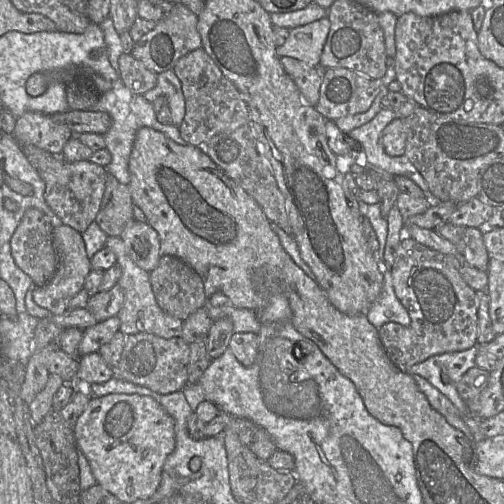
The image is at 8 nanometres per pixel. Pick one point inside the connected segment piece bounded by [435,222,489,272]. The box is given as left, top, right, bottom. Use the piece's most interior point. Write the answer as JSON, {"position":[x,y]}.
{"position":[469,242]}

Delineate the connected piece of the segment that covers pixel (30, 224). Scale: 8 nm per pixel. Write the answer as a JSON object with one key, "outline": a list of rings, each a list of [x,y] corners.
{"outline":[[[29,208],[11,238],[11,253],[16,265],[36,286],[47,284],[58,267],[53,230],[42,211]]]}

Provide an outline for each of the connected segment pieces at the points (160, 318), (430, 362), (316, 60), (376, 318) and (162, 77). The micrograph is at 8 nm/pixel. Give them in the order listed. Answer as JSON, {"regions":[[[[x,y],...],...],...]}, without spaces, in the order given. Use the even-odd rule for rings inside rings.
{"regions":[[[[108,236],[105,247],[116,255],[116,263],[119,264],[122,271],[118,284],[122,289],[124,302],[117,315],[120,320],[119,331],[127,336],[144,332],[165,339],[180,337],[184,320],[170,316],[159,307],[153,294],[150,273],[141,269],[132,261],[120,237]]],[[[476,344],[467,350],[434,355],[413,365],[407,370],[407,373],[417,374],[428,380],[449,398],[459,412],[463,411],[468,415],[467,405],[460,397],[456,385],[469,369],[476,366],[477,354]]],[[[327,16],[290,29],[286,42],[276,48],[277,55],[293,57],[311,67],[320,67],[320,58],[330,30]]],[[[384,271],[381,294],[366,312],[369,322],[378,330],[384,324],[395,322],[408,326],[411,322],[408,311],[395,295],[390,271]]],[[[173,69],[159,73],[156,86],[143,96],[151,103],[158,97],[165,97],[170,108],[173,124],[180,126],[185,116],[185,98],[181,81]]]]}

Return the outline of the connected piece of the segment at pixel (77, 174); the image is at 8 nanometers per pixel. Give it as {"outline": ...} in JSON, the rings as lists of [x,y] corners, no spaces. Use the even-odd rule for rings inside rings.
{"outline":[[[20,144],[20,148],[45,182],[44,198],[50,209],[64,225],[81,234],[85,232],[100,210],[106,187],[106,169],[90,160],[67,162],[61,156],[32,144]]]}

